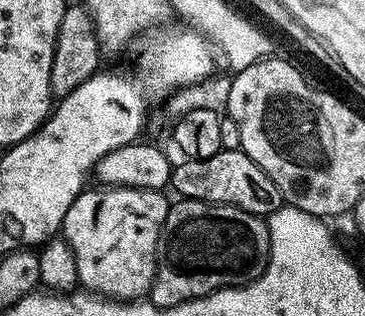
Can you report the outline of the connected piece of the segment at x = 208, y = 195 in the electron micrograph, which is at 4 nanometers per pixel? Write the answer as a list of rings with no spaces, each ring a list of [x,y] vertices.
[[[243,150],[220,151],[215,157],[206,159],[185,159],[171,171],[171,187],[183,199],[198,199],[204,203],[222,203],[228,207],[238,207],[252,215],[268,217],[278,211],[283,200],[275,181],[247,157]]]

